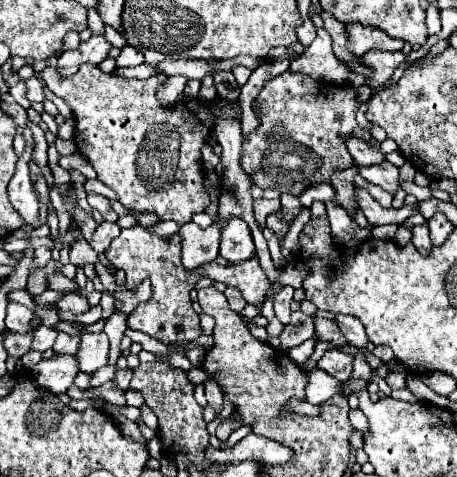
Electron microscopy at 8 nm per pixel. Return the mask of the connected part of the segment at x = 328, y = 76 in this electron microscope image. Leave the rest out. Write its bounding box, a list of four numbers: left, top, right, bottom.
[295,27,353,85]

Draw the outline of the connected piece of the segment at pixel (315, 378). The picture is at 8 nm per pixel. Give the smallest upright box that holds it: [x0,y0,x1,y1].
[303,369,341,403]

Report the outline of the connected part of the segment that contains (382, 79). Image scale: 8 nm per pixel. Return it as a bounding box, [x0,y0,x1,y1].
[363,51,407,91]

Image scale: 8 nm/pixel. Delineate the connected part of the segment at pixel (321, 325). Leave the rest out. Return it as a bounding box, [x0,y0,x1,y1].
[315,317,347,347]

